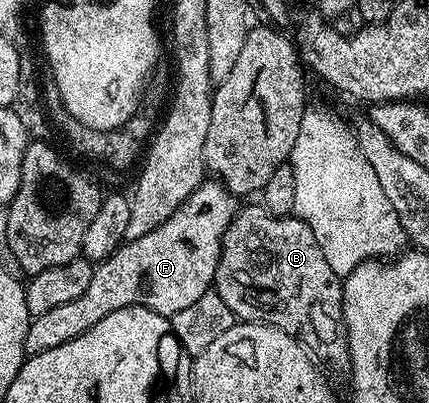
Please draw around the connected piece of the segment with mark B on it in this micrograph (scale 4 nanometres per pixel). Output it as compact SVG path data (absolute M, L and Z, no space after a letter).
M242 206L231 225L227 225L213 287L238 320L277 327L298 339L318 360L326 359L333 367L348 368L349 334L343 317L342 276L327 265L327 257L323 257L323 249L319 249L315 233L311 233L302 219L293 215L273 215L265 206L256 206Z

